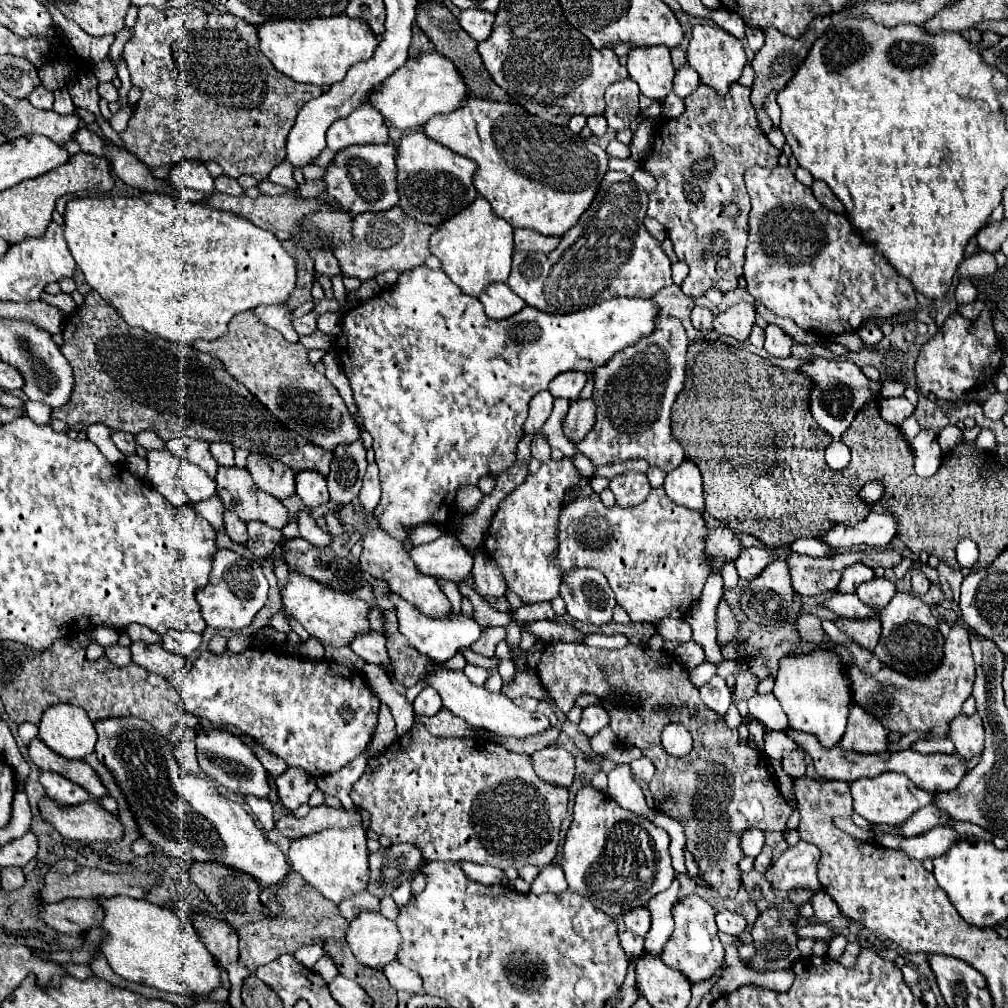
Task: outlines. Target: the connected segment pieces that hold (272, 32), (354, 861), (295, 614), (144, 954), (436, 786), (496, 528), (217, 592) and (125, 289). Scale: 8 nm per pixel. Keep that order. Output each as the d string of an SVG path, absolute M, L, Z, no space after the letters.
M346 14L316 20L272 20L260 24L256 30L262 54L278 68L278 72L296 82L316 86L340 82L348 68L372 58L378 44L376 36L368 32L368 24L348 18Z
M362 826L340 830L332 828L328 832L318 832L316 836L296 838L288 850L288 864L298 872L312 888L322 892L334 904L340 904L344 898L350 898L366 890L368 884L368 848L366 834Z
M290 570L288 584L282 590L282 604L284 612L292 618L296 618L304 630L314 636L322 646L350 646L350 642L364 634L370 632L370 622L368 622L368 610L370 606L364 604L364 600L352 598L350 594L336 592L332 588L324 588L324 584L316 584L316 580L308 580L306 576L296 576L296 572Z
M126 896L100 898L100 904L104 904L106 912L100 928L106 928L108 932L102 954L118 976L136 984L186 996L206 996L220 986L220 968L190 920L182 920L172 910L160 908L152 902Z
M414 722L384 754L368 760L366 772L352 786L350 798L356 806L370 812L372 830L388 840L408 842L418 846L424 862L474 862L490 864L500 870L514 866L520 870L526 864L544 868L556 856L560 824L568 810L568 790L552 786L534 774L530 756L514 754L504 746L472 738L436 738Z
M548 460L536 474L528 474L526 480L500 502L486 540L486 552L500 564L508 588L514 590L524 604L544 602L558 596L562 572L554 564L554 554L558 548L558 522L564 494L570 488L586 486L588 482L590 480L580 474L572 460Z
M218 550L212 562L210 582L196 594L202 618L208 626L218 630L244 630L250 626L258 610L266 604L268 580L262 574L260 562L246 560L232 550Z
M142 192L140 196L114 196L114 198L112 196L108 196L108 198L74 198L66 204L66 210L64 210L64 236L66 236L68 248L78 264L78 268L84 272L86 282L106 302L110 302L130 326L144 328L150 334L156 334L156 336L162 336L162 338L168 338L168 340L180 342L180 344L192 344L198 338L216 340L216 338L224 336L226 324L230 322L230 318L234 314L262 306L262 304L284 304L296 286L294 258L284 250L284 246L272 232L262 230L262 228L254 226L250 220L244 220L242 216L236 216L232 212L216 210L216 208L194 204L194 202L182 202L176 196L168 196L168 194L164 196L160 192L158 194Z

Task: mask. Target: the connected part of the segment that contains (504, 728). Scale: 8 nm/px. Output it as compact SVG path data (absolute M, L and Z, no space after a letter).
M440 668L440 670L436 670L432 674L428 684L432 688L436 688L438 694L442 696L444 708L450 710L454 716L466 720L466 724L470 724L472 728L482 728L482 730L498 734L498 736L514 736L514 738L526 738L526 736L540 734L540 732L550 728L550 720L544 714L540 714L540 712L526 712L526 710L518 708L504 694L492 694L484 686L472 684L462 670L450 672L450 670L442 670Z

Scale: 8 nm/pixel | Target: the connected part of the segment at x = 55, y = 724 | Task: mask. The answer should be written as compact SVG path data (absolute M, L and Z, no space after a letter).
M54 704L42 714L38 738L56 754L80 760L94 752L96 730L82 708L72 704Z

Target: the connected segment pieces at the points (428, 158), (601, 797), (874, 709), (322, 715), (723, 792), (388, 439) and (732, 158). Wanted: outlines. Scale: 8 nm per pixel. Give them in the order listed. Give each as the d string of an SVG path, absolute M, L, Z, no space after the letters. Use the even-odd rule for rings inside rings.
M420 130L402 136L398 144L396 168L398 168L396 180L398 180L400 208L418 222L438 226L440 222L452 218L456 212L462 212L478 196L472 184L476 162L424 136L424 132Z
M588 784L576 794L574 818L564 842L562 870L568 890L582 892L582 896L608 916L646 906L676 876L668 844L670 836L664 828L640 814L624 810L608 794Z
M958 624L952 626L944 642L942 660L932 668L932 674L924 674L916 678L892 670L882 660L878 660L874 652L868 652L856 642L848 642L844 644L844 648L854 658L852 664L844 660L844 668L852 686L854 704L862 706L882 726L886 726L890 732L898 732L900 736L910 734L910 732L930 734L932 738L948 736L950 722L962 712L962 704L972 694L974 660L972 660L966 628Z
M248 648L244 654L232 654L226 650L220 656L212 652L200 652L192 668L182 676L178 690L190 714L210 720L216 726L238 728L268 748L272 754L284 758L288 766L302 768L312 776L338 772L356 756L360 756L372 736L380 708L380 700L370 692L358 671L333 661L314 662L284 656L272 648Z
M556 642L546 644L538 662L538 678L542 688L554 698L556 708L560 712L570 712L576 696L590 692L600 698L602 706L610 712L612 718L612 730L616 732L620 744L636 746L644 752L646 758L650 758L656 766L656 774L650 784L652 796L664 796L664 792L676 792L676 808L664 808L666 814L676 818L680 822L680 816L688 820L688 832L686 834L686 850L692 852L696 858L696 864L700 866L700 876L710 884L714 892L718 892L722 898L734 898L740 888L740 870L738 862L744 858L740 852L740 832L746 832L748 828L758 828L762 831L783 831L792 814L792 808L782 798L780 790L776 788L770 772L768 772L768 760L766 754L760 750L752 750L746 746L746 742L738 740L738 730L732 730L726 726L724 718L710 708L706 708L698 696L698 688L690 682L686 668L678 662L674 654L668 654L666 650L652 650L648 646L634 646L626 644L620 650L602 650L602 648L590 648L584 642ZM678 722L682 724L694 740L692 750L686 756L674 758L666 754L660 746L660 732L666 724Z
M414 268L404 274L400 274L398 282L386 290L382 290L372 300L366 300L358 304L356 308L348 310L342 318L342 332L334 342L334 350L338 352L340 364L344 374L350 380L354 400L358 404L360 416L364 418L364 428L374 438L374 452L376 452L376 464L380 468L380 482L382 482L382 500L374 510L374 518L380 522L380 528L386 534L392 534L402 544L408 544L408 532L406 526L422 526L432 522L446 522L450 518L450 512L454 510L454 496L456 488L462 484L478 484L482 476L494 474L498 476L516 460L516 444L522 438L522 426L528 416L528 402L534 394L548 388L550 380L564 370L582 370L592 372L600 364L606 364L616 352L636 344L640 338L654 332L654 320L658 318L660 308L652 298L612 298L604 300L592 308L574 312L574 314L544 314L542 310L536 310L532 306L524 306L520 312L516 312L510 318L504 320L492 320L486 316L482 304L478 298L468 296L460 288L452 284L452 280L442 270L428 270L428 268Z
M738 82L732 84L724 96L700 84L696 92L684 98L684 112L680 118L660 120L654 126L660 128L654 128L652 150L642 162L642 170L656 178L656 190L648 194L648 216L656 218L666 228L676 256L690 268L690 274L680 288L690 298L700 298L710 288L718 288L722 292L734 290L738 286L738 278L744 274L748 212L752 208L742 176L752 166L778 166L782 150L774 148L760 130L754 108L750 104L750 88Z

